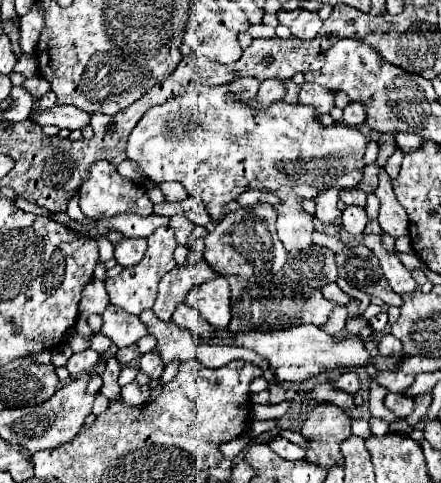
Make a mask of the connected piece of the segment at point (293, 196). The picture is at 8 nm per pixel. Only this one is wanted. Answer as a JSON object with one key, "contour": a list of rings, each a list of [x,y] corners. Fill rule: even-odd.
{"contour":[[[190,85],[184,97],[170,99],[164,105],[152,107],[144,113],[138,125],[132,129],[126,145],[126,157],[142,169],[142,173],[152,179],[154,183],[162,181],[178,181],[182,183],[188,193],[206,203],[208,213],[212,219],[224,217],[224,205],[234,201],[246,189],[266,187],[278,191],[282,203],[276,205],[278,209],[278,239],[284,243],[288,253],[304,251],[312,245],[312,217],[300,207],[298,197],[312,199],[326,187],[348,189],[356,187],[362,179],[364,169],[364,147],[366,139],[358,129],[346,125],[330,125],[320,127],[318,119],[314,117],[314,109],[310,105],[290,105],[286,101],[276,101],[270,109],[258,113],[254,109],[254,101],[242,103],[228,95],[228,87],[204,87],[204,85]]]}

